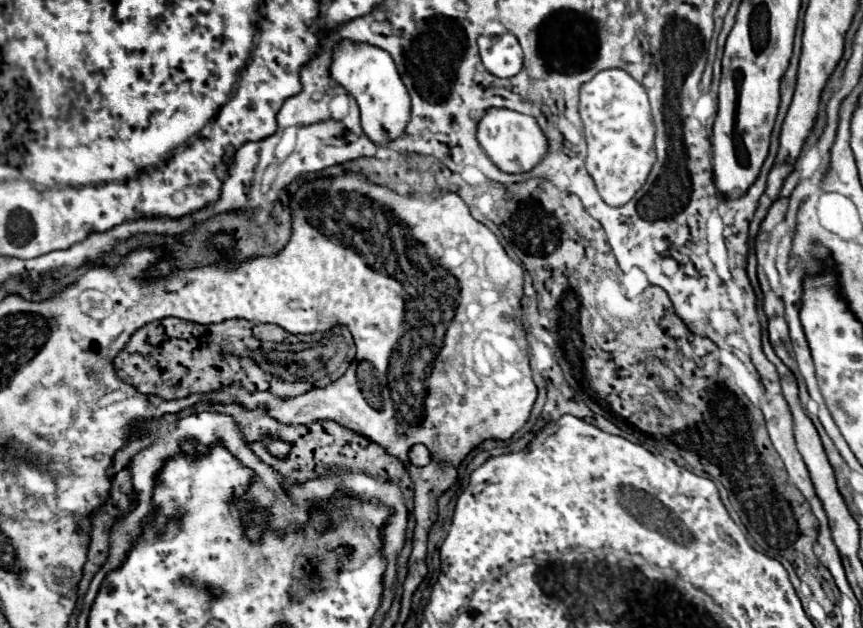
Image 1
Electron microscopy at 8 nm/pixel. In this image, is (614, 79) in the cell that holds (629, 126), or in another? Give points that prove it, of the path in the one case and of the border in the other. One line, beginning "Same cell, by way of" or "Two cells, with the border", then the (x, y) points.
Same cell, by way of (632, 99)

